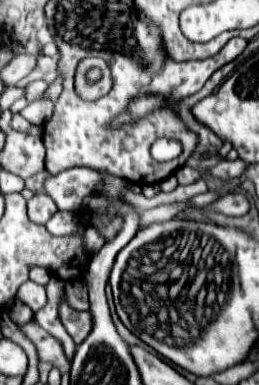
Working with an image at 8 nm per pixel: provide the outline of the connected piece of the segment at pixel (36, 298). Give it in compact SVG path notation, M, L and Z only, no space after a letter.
M27 280L25 284L21 284L19 292L17 292L17 298L21 302L25 302L33 312L39 312L45 304L47 304L47 294L45 294L45 288Z

